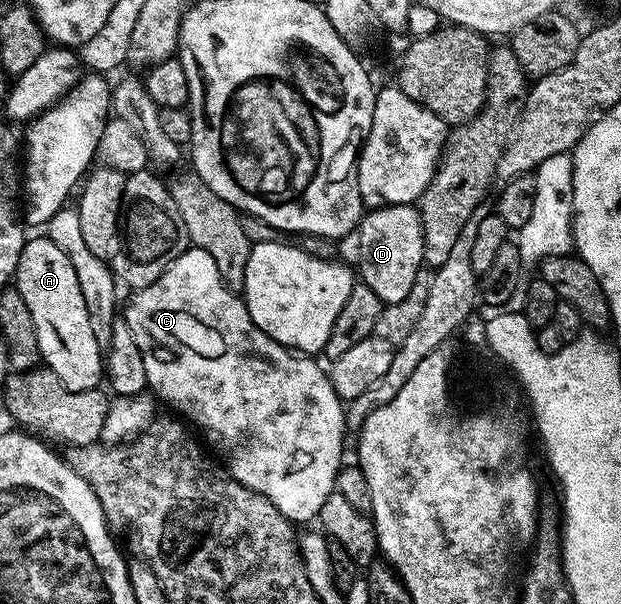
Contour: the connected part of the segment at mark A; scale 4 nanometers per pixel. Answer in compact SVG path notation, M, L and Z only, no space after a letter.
M45 237L27 238L20 253L16 286L20 297L24 297L28 305L28 313L32 313L32 325L36 325L41 362L56 373L68 389L95 390L104 379L104 348L98 344L96 337L92 337L88 305L84 305L84 293L80 293L76 269L72 269L72 261L68 261L64 249Z

